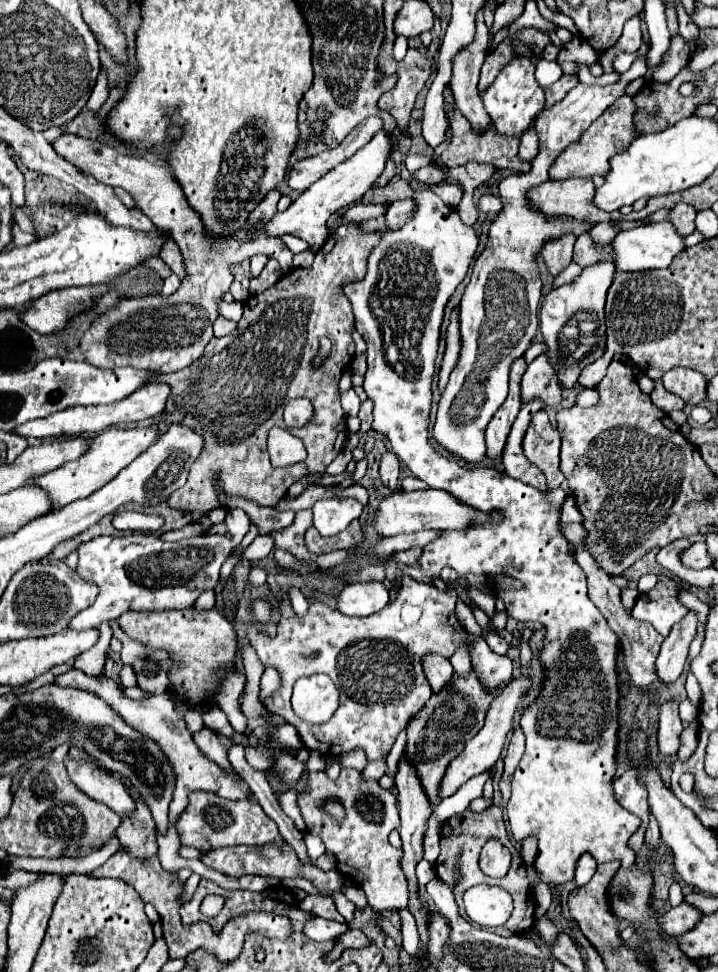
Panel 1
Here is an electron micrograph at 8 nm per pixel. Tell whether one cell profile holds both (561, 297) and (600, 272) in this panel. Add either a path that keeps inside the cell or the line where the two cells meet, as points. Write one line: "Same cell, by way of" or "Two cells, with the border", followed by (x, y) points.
Same cell, by way of (580, 289)

